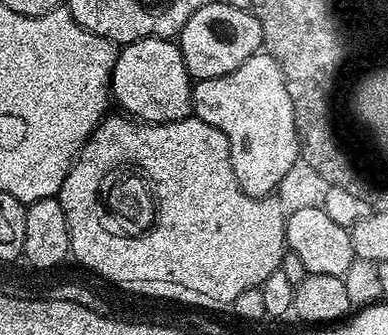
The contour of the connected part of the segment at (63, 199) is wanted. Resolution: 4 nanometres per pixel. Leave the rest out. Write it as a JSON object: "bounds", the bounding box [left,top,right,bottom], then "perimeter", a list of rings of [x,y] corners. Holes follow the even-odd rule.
{"bounds":[57,114,288,309],"perimeter":[[[125,114],[118,116],[107,115],[102,123],[95,128],[89,140],[80,150],[80,154],[74,159],[70,167],[68,178],[64,178],[64,186],[58,191],[57,199],[64,206],[64,214],[68,218],[68,234],[70,235],[70,251],[73,259],[78,259],[90,272],[103,276],[110,284],[119,284],[130,292],[138,292],[139,297],[162,297],[163,300],[182,304],[195,304],[198,308],[226,308],[229,309],[244,294],[244,290],[261,288],[262,283],[268,278],[268,274],[279,271],[282,266],[282,256],[288,251],[286,247],[286,218],[287,213],[282,212],[280,205],[274,198],[261,196],[249,196],[236,182],[236,174],[232,170],[232,158],[230,157],[230,143],[228,138],[216,126],[208,126],[208,122],[197,118],[187,118],[168,122],[167,124],[148,124],[139,122]],[[117,164],[135,164],[138,168],[146,168],[145,179],[152,185],[152,191],[156,197],[156,219],[149,230],[143,236],[121,236],[118,232],[109,232],[106,224],[102,221],[102,208],[98,205],[98,195],[103,195],[102,179],[109,174],[110,168]]]}

